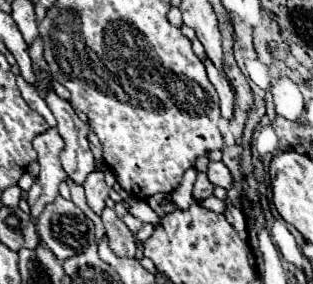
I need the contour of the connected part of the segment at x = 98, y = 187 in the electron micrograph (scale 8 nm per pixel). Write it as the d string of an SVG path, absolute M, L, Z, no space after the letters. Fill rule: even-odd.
M94 170L88 178L86 178L86 184L84 184L84 190L86 190L86 198L88 198L88 204L90 208L100 214L102 208L104 208L104 200L108 198L108 192L110 188L106 186L104 182L104 174Z

